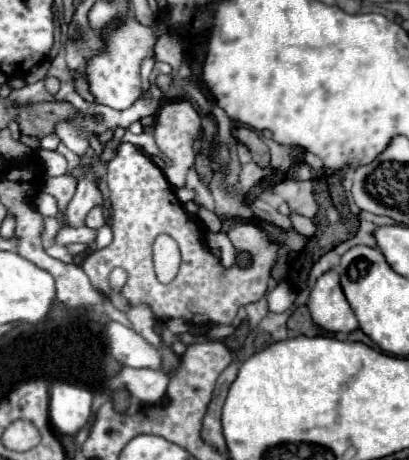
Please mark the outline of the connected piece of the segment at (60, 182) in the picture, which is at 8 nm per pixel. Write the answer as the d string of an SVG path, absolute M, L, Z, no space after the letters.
M60 175L60 177L42 177L42 187L44 193L50 193L56 197L58 201L58 209L60 213L64 213L64 207L68 205L68 201L72 199L74 191L76 191L76 177L74 175Z

